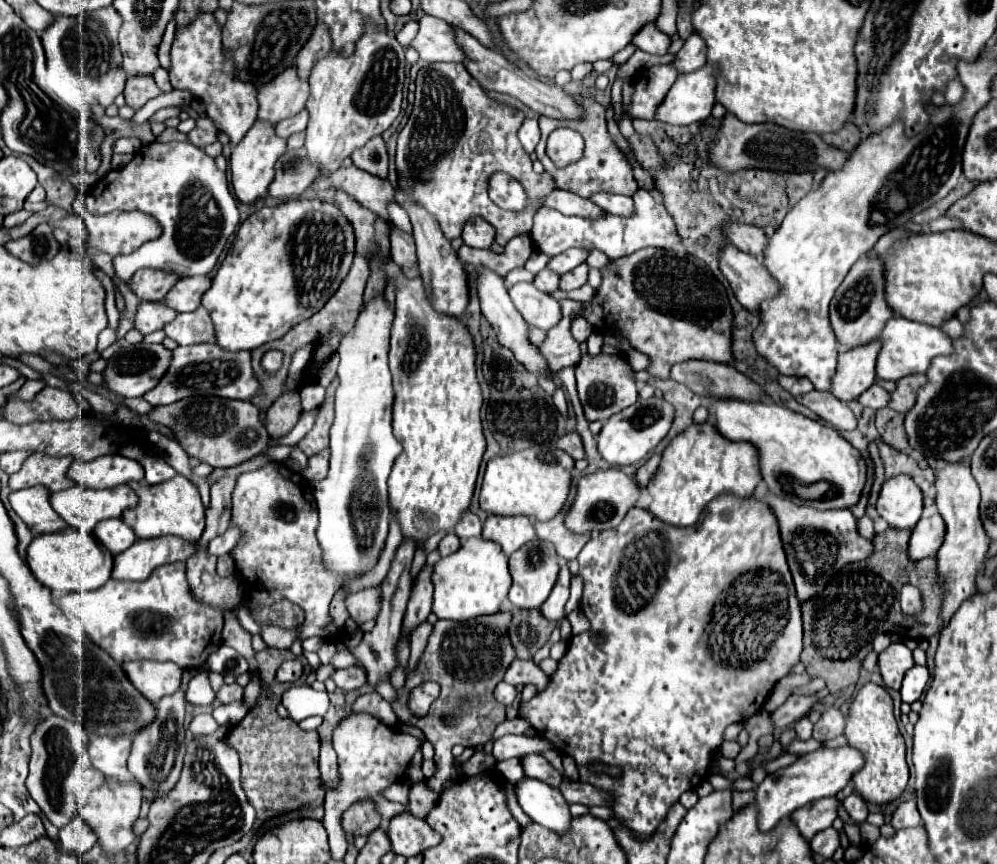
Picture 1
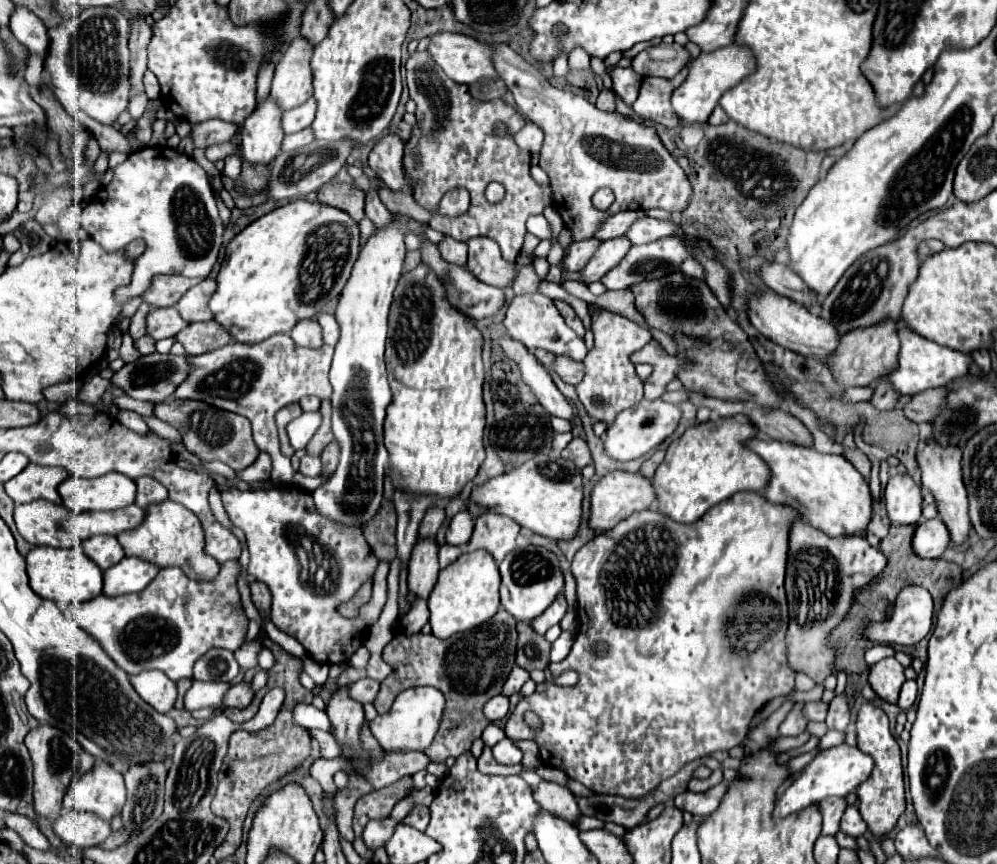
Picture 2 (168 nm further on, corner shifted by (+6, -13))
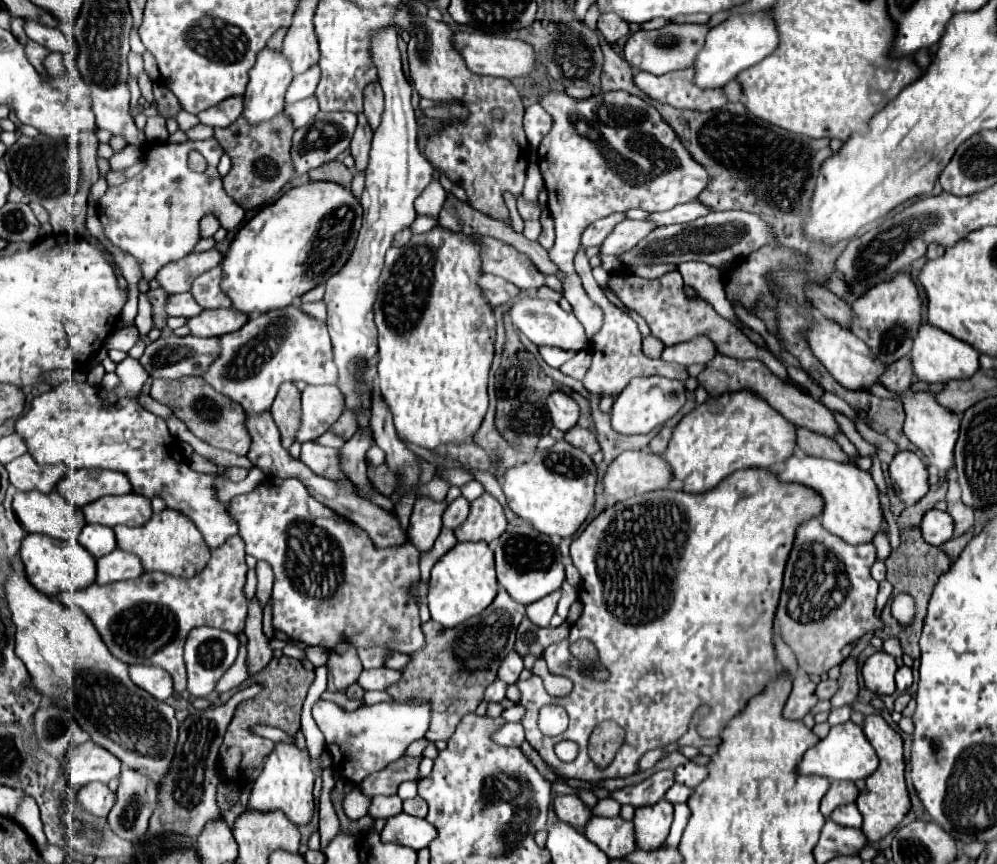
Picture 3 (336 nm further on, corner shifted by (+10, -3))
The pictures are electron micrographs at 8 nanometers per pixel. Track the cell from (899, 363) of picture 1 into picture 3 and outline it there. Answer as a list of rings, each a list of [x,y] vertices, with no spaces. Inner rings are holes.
[[[924,323],[920,325],[914,347],[910,351],[910,365],[914,369],[914,375],[924,383],[946,383],[950,379],[964,379],[978,371],[978,357],[980,353],[972,349],[968,343],[954,339],[952,335]]]

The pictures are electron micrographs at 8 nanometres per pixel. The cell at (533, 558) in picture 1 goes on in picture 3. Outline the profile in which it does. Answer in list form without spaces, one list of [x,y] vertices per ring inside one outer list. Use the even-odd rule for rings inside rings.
[[[522,523],[510,527],[496,545],[496,573],[498,573],[498,583],[508,591],[508,595],[522,603],[530,605],[552,591],[560,589],[564,583],[564,567],[560,561],[560,551],[552,543],[552,539],[540,531],[536,531],[532,525]]]

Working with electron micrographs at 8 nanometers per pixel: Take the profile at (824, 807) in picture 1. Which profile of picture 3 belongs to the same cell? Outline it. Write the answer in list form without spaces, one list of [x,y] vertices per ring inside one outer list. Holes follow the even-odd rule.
[[[832,781],[828,793],[822,797],[822,805],[820,811],[824,817],[830,817],[830,813],[844,805],[844,803],[854,803],[858,797],[858,789],[854,783],[850,781]]]

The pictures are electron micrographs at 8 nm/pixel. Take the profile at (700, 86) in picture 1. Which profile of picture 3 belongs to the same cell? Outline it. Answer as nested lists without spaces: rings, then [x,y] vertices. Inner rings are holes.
[[[766,11],[754,15],[734,15],[708,31],[704,47],[696,55],[694,61],[694,83],[700,89],[716,89],[724,87],[730,79],[734,79],[740,71],[756,65],[766,55],[770,55],[778,45],[778,33],[774,21],[770,21]]]

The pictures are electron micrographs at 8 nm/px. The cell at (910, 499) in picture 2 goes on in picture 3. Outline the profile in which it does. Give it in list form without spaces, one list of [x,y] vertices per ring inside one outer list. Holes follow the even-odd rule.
[[[898,451],[888,467],[900,501],[910,507],[928,493],[928,471],[922,459],[910,451]]]

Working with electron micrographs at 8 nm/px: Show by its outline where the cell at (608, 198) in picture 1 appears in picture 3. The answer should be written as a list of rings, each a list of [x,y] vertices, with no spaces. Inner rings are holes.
[[[692,201],[686,205],[678,205],[670,211],[652,213],[652,215],[648,215],[648,221],[652,221],[656,227],[662,227],[662,225],[670,225],[670,223],[690,223],[702,215],[708,215],[708,213],[710,213],[710,209],[706,209],[698,201]]]

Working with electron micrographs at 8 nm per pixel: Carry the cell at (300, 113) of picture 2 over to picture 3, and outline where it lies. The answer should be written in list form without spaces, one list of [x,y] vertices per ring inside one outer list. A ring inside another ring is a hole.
[[[314,65],[314,69],[308,69],[300,77],[294,77],[290,87],[288,87],[288,91],[286,91],[286,103],[292,105],[296,101],[312,97],[316,87],[318,87],[318,81],[320,81],[320,69],[318,69],[318,65]]]

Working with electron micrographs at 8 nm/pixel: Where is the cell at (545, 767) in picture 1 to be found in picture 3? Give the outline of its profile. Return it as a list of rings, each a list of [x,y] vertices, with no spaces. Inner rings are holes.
[[[556,795],[554,797],[554,813],[560,821],[572,825],[574,829],[582,831],[584,825],[590,821],[592,811],[586,807],[578,795]]]

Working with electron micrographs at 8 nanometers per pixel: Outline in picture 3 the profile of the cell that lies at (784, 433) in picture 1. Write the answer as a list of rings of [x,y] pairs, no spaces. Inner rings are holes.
[[[790,455],[784,461],[784,469],[778,473],[782,483],[800,483],[814,489],[824,499],[822,527],[832,535],[844,539],[846,543],[858,545],[862,541],[872,541],[874,533],[880,531],[882,509],[878,501],[878,487],[868,471],[858,469],[854,463],[840,463],[834,459],[804,455]]]

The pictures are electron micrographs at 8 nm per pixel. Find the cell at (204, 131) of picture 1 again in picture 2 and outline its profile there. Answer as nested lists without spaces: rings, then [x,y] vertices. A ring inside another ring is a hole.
[[[210,119],[206,123],[198,123],[192,125],[192,135],[194,135],[194,143],[196,147],[210,147],[216,143],[226,143],[232,141],[238,133],[238,125],[234,123],[226,123],[220,119]]]

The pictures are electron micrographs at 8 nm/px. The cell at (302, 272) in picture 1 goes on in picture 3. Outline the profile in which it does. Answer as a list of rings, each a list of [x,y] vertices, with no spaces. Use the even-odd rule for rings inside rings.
[[[310,181],[286,191],[280,199],[262,207],[246,225],[240,227],[240,231],[232,239],[222,259],[222,293],[230,299],[232,309],[246,313],[248,317],[284,309],[286,305],[296,303],[304,293],[308,293],[316,285],[324,285],[328,277],[342,269],[354,249],[354,241],[362,225],[360,219],[360,201],[342,185],[334,185],[330,181]]]

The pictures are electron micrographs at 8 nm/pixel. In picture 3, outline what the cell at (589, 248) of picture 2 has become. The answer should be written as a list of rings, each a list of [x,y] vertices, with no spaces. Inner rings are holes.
[[[612,213],[604,219],[598,219],[596,223],[592,223],[590,227],[586,227],[586,231],[582,233],[582,247],[588,249],[588,247],[598,247],[602,245],[602,241],[612,233],[614,225],[620,223],[624,217],[624,213]]]

